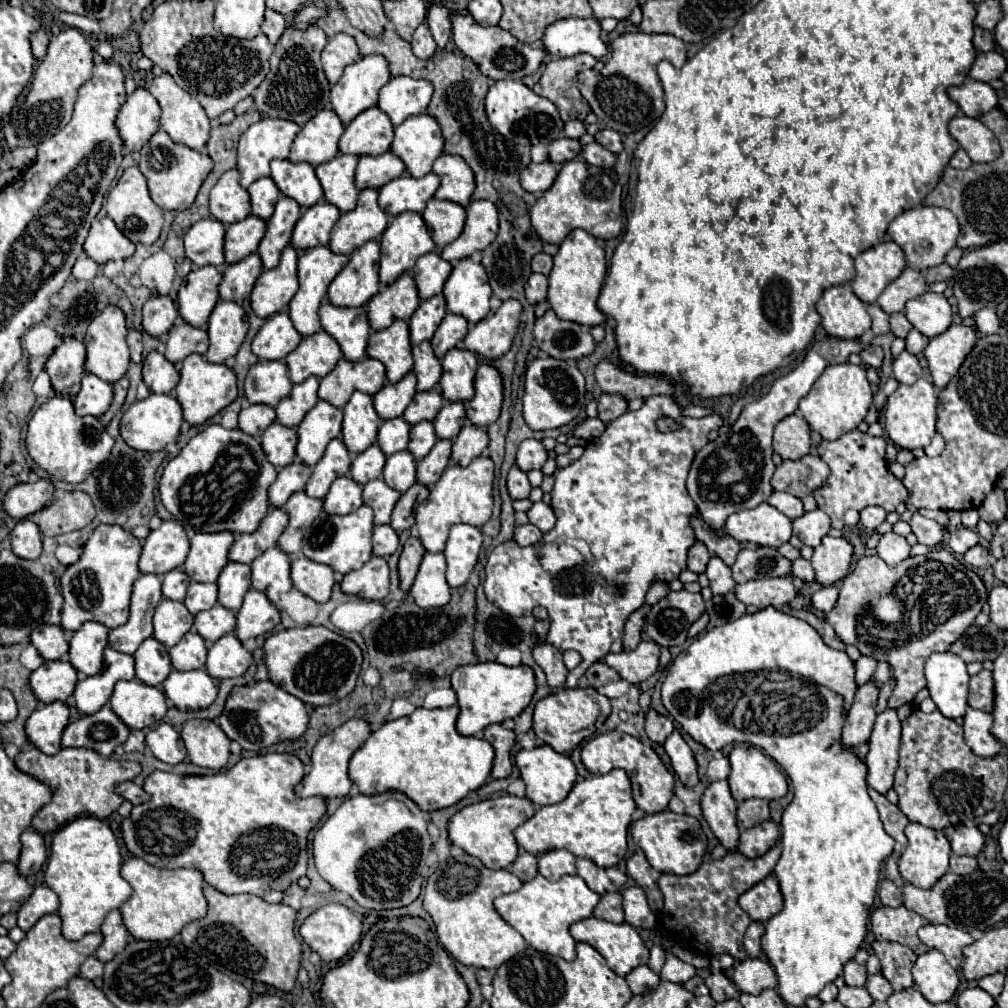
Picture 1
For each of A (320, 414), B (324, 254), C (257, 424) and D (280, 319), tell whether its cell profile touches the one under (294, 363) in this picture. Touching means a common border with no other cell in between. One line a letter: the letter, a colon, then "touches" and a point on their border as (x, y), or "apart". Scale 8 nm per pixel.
A: apart
B: touches (312, 333)
C: apart
D: touches (293, 349)

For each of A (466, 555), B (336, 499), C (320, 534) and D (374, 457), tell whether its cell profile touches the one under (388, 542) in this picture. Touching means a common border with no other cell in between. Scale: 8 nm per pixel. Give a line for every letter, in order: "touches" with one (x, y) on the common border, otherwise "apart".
A: apart
B: apart
C: touches (371, 540)
D: apart

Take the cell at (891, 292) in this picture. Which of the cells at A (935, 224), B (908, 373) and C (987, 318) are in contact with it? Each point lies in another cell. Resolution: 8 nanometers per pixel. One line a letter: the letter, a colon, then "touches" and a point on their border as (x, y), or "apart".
A: touches (915, 269)
B: apart
C: apart

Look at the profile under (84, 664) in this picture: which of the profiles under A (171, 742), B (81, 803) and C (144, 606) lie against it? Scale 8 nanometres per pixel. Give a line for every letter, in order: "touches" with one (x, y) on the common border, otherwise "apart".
A: apart
B: apart
C: touches (107, 636)

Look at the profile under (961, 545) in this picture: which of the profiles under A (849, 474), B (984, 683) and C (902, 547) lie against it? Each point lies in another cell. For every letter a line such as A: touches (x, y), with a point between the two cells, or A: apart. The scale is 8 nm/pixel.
A: apart
B: apart
C: apart

